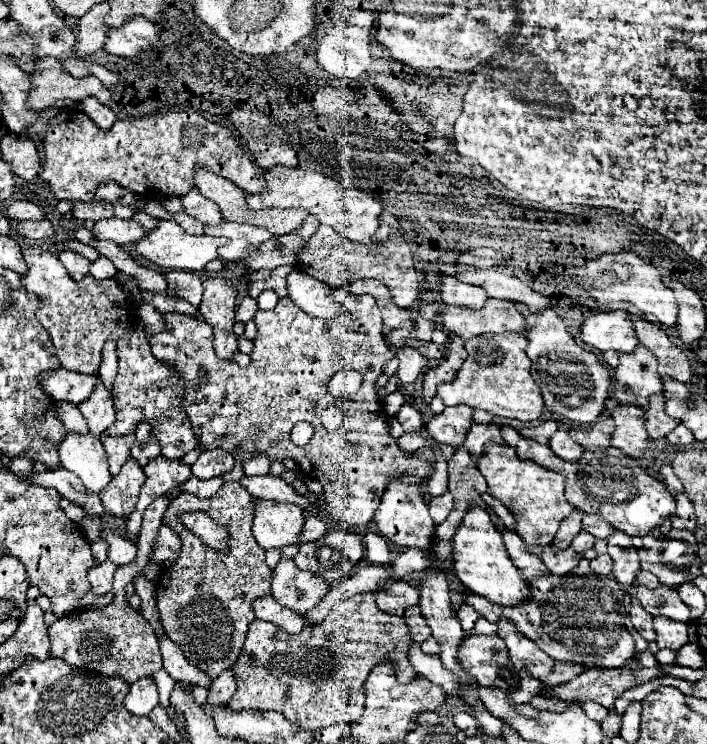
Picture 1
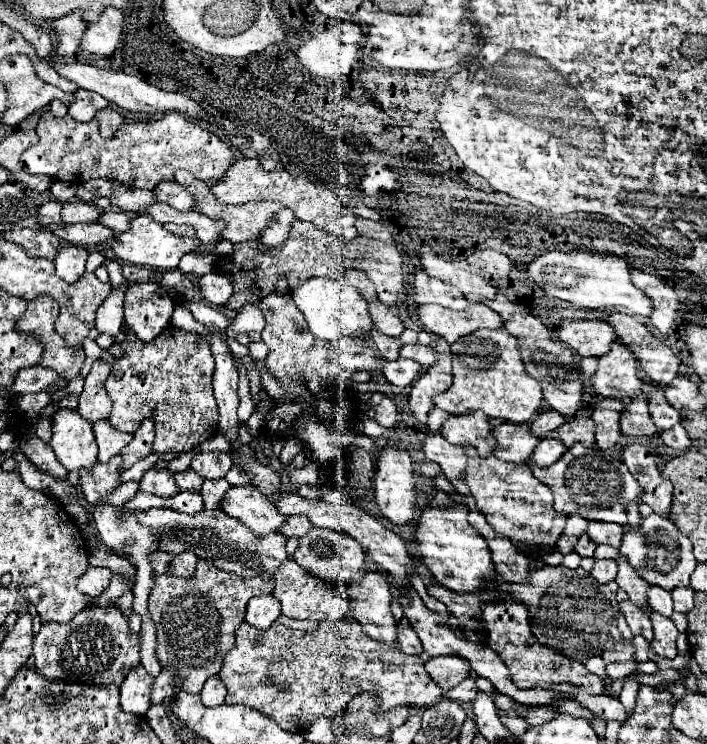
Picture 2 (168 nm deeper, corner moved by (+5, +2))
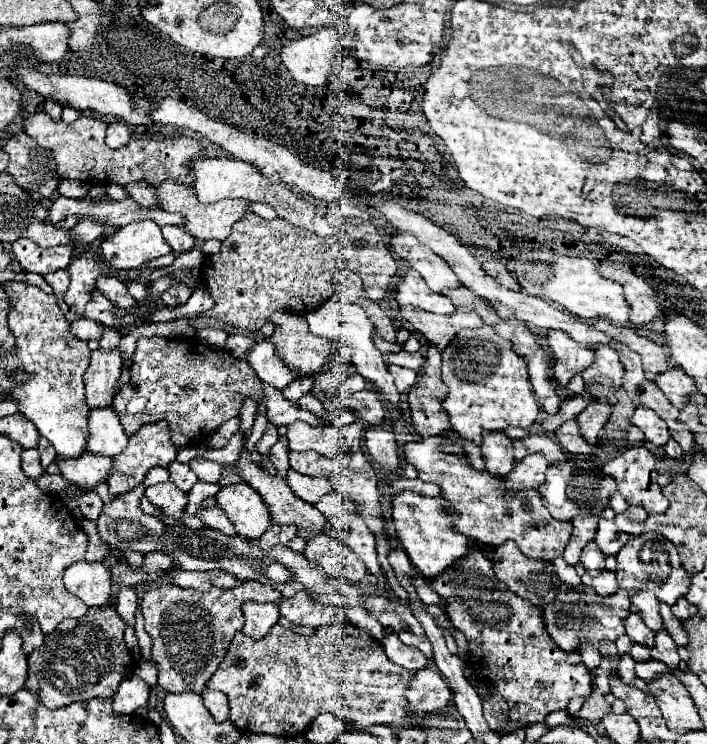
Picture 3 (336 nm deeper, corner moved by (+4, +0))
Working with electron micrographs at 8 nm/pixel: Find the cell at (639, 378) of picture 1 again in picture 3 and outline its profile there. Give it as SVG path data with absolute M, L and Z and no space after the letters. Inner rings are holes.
M608 345L594 347L594 363L582 373L586 383L586 393L596 401L616 403L616 391L622 387L624 367L618 353Z

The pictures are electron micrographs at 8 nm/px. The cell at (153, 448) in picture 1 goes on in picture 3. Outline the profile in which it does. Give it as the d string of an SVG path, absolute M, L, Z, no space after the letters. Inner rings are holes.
M156 421L156 423L148 423L144 427L140 427L128 441L128 447L114 457L114 465L112 465L112 475L106 479L108 487L110 487L110 495L112 499L126 495L128 491L132 491L134 487L138 487L144 479L144 475L152 469L152 467L168 467L168 463L176 461L178 449L174 449L172 441L170 441L170 429L164 421Z

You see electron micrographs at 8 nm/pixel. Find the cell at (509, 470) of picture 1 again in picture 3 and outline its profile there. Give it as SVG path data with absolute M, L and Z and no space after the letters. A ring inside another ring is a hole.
M440 437L408 441L402 445L402 457L406 463L416 467L418 479L440 487L442 499L448 501L446 509L452 509L456 513L452 519L452 527L456 527L456 531L490 547L504 545L508 539L512 539L520 547L520 551L532 559L554 561L562 555L572 535L572 523L552 519L550 511L542 503L542 495L536 489L506 491L502 477L468 467L468 459L446 455L444 451L440 451L440 445Z

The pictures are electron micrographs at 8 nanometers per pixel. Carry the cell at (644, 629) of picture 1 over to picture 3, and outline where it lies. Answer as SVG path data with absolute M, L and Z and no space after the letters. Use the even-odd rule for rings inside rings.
M630 613L628 619L624 621L624 625L626 625L626 635L634 643L640 643L644 647L652 647L652 643L654 643L654 631L644 625L644 621L640 619L640 615Z

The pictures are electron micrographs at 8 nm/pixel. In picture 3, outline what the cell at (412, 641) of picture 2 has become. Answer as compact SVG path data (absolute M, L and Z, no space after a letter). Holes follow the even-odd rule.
M388 633L382 639L382 647L384 647L384 653L388 655L388 659L392 663L408 669L410 673L416 673L416 671L420 671L420 669L424 669L428 665L428 659L424 655L420 655L420 651L416 651L416 647L404 645L398 639L398 635Z

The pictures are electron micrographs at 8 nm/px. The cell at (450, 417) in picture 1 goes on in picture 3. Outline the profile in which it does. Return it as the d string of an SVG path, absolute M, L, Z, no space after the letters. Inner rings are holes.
M484 433L482 443L482 457L486 463L488 473L492 475L508 475L514 467L514 447L512 439L506 433Z

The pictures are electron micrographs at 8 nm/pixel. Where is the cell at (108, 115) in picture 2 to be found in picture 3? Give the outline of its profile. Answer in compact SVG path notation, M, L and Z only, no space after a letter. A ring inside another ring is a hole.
M112 123L106 131L106 145L112 149L120 149L130 141L132 133L128 131L128 127L124 123Z

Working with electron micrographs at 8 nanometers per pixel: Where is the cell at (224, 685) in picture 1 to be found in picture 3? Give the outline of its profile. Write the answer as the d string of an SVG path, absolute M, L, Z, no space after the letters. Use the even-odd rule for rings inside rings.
M206 689L202 693L202 697L204 697L204 705L212 713L214 721L216 723L224 723L228 719L228 699L226 699L226 695L224 693L218 693L218 691Z

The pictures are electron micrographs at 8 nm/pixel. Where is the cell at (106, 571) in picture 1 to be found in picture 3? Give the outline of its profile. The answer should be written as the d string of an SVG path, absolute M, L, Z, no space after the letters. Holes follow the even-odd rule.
M72 563L64 573L64 585L88 607L102 607L112 589L112 575L104 563Z

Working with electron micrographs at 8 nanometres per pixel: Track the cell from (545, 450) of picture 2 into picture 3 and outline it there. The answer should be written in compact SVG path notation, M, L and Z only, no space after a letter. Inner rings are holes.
M526 455L504 479L506 491L520 491L520 489L538 489L540 483L546 479L548 463L542 455Z

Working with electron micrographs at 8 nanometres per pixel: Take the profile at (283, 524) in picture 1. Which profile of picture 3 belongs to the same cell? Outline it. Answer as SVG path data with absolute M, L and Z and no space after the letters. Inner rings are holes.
M248 483L222 487L216 493L216 505L234 523L238 535L246 539L258 539L272 525L268 507Z

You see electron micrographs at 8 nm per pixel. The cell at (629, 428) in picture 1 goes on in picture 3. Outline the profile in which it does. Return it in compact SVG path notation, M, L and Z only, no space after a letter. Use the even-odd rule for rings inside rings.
M592 401L592 403L588 403L588 407L582 409L582 413L576 417L576 423L580 425L580 433L586 443L596 445L596 441L598 441L596 435L606 425L610 411L612 411L612 407L608 403L600 403L600 401Z

